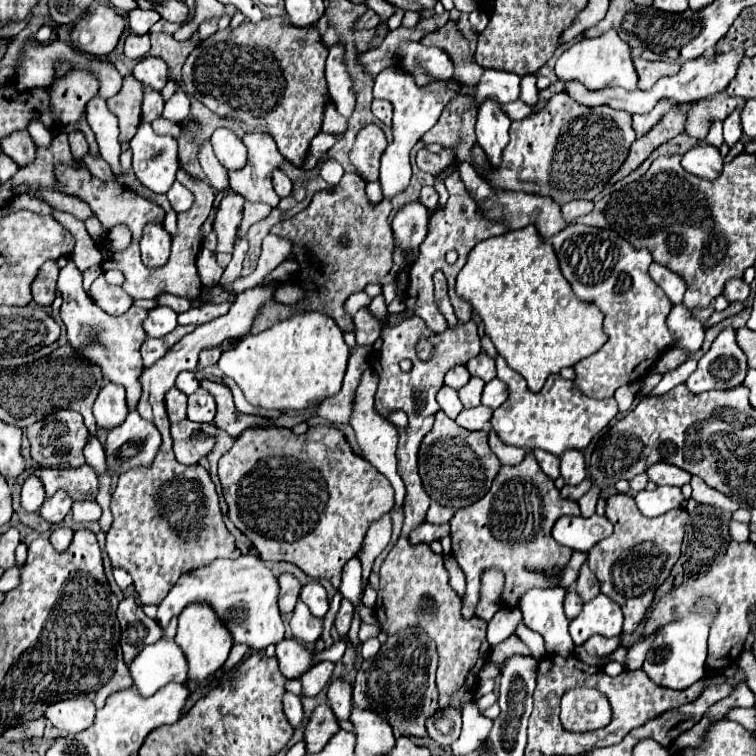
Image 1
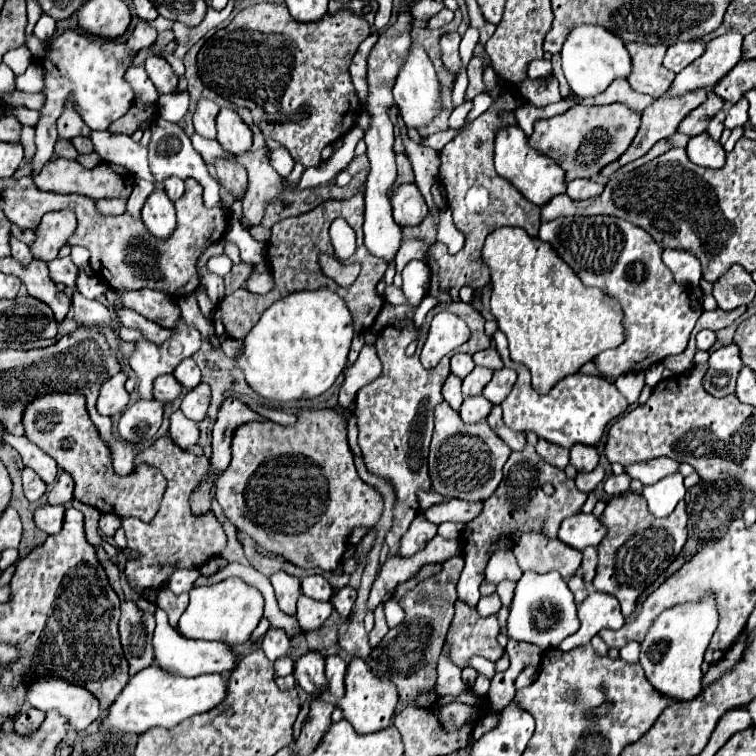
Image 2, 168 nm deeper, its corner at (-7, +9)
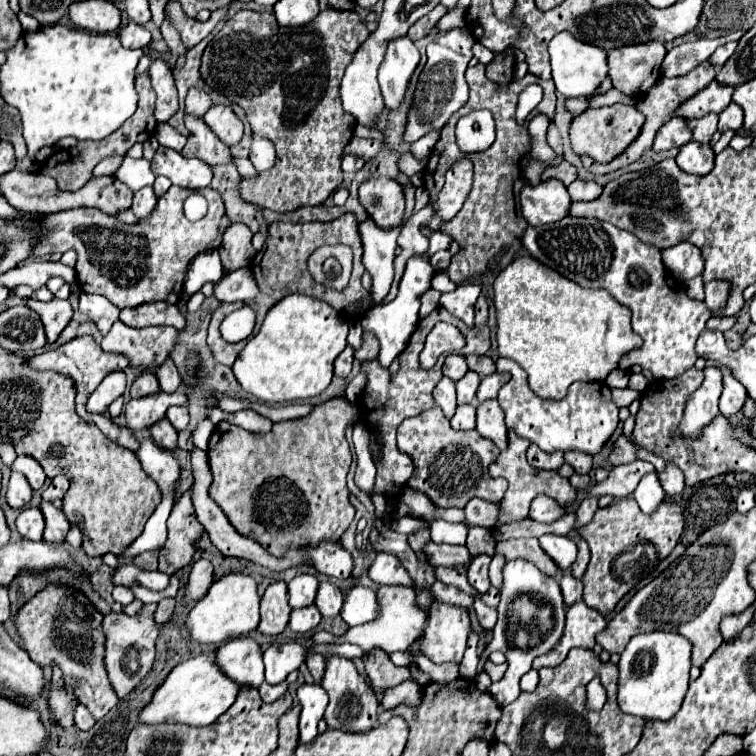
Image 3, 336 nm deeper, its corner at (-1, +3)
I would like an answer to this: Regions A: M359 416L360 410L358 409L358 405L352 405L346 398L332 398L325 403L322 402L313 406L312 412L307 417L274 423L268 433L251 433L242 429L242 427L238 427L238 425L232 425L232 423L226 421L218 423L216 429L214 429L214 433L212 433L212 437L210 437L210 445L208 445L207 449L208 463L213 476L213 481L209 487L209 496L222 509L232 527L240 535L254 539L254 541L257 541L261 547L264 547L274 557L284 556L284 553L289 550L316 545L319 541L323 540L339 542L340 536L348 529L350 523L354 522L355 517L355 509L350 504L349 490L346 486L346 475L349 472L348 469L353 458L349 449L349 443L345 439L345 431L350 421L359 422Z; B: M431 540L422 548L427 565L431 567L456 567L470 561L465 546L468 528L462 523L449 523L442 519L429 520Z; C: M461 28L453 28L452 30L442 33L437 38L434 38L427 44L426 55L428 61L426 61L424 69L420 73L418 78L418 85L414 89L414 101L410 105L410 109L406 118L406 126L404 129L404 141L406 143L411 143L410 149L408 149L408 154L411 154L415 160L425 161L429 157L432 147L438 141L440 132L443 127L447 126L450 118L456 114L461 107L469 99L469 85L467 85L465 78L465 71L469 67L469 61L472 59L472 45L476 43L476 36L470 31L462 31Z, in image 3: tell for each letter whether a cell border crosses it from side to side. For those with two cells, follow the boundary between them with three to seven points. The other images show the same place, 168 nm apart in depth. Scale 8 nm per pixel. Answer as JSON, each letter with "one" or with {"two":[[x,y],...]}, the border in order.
{"A":"one","B":{"two":[[431,540],[437,543],[462,544],[464,546]]},"C":{"two":[[440,130],[430,130],[411,143]]}}

